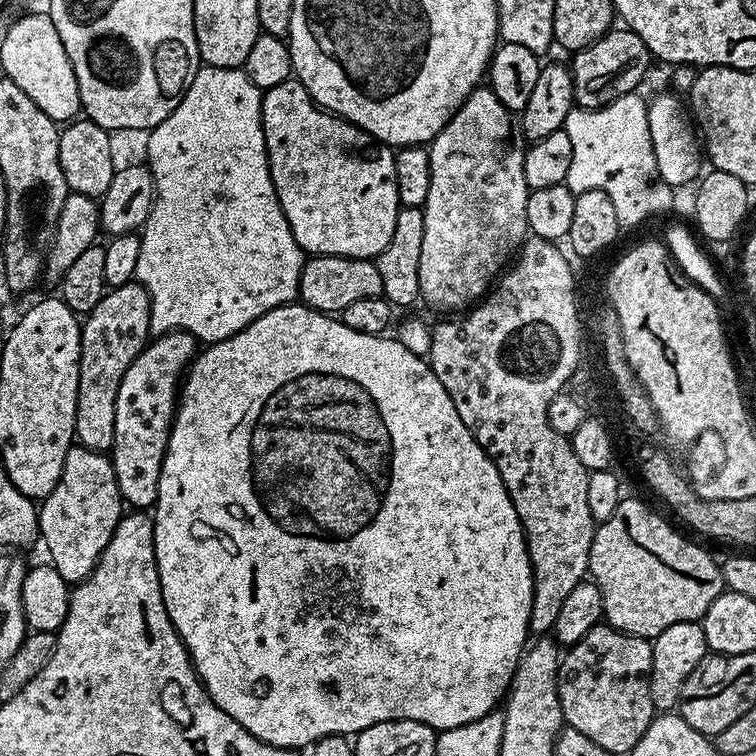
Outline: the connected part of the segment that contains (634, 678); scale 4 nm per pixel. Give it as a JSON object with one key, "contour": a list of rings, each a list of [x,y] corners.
{"contour":[[[601,622],[563,653],[558,670],[558,698],[565,725],[598,742],[609,754],[628,754],[654,715],[650,682],[652,640],[619,632]]]}

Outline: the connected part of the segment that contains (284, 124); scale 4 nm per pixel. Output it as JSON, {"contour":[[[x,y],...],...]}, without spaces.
{"contour":[[[295,78],[283,80],[278,86],[267,89],[260,101],[262,110],[262,122],[264,123],[264,137],[266,138],[266,150],[268,151],[268,165],[274,182],[274,190],[278,202],[282,206],[282,214],[286,214],[286,222],[290,222],[290,230],[298,242],[298,246],[305,253],[312,256],[349,256],[359,260],[367,260],[380,255],[380,251],[390,242],[390,234],[394,234],[394,222],[396,215],[400,213],[401,202],[398,198],[398,186],[396,185],[396,157],[389,145],[382,144],[371,136],[366,130],[362,130],[356,124],[344,120],[341,116],[334,116],[331,112],[319,107],[312,96],[304,89],[303,84]]]}

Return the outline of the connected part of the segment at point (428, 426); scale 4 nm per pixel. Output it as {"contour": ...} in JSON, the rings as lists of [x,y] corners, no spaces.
{"contour":[[[303,302],[283,304],[262,314],[262,318],[250,322],[250,326],[246,326],[238,334],[197,351],[183,377],[182,387],[178,393],[176,417],[172,419],[172,433],[168,439],[168,449],[158,478],[158,494],[152,522],[162,602],[210,698],[219,708],[226,710],[226,714],[230,714],[234,722],[238,722],[247,732],[254,734],[254,738],[270,746],[293,750],[304,747],[307,749],[317,740],[327,736],[348,736],[387,720],[422,722],[436,729],[437,733],[450,730],[454,726],[466,726],[466,722],[474,722],[486,714],[497,711],[498,705],[507,697],[508,690],[512,687],[516,667],[520,665],[520,658],[524,655],[530,640],[528,623],[532,609],[532,563],[524,541],[524,528],[520,525],[520,519],[514,510],[514,502],[502,482],[502,474],[498,474],[498,466],[494,466],[494,462],[485,454],[482,446],[478,446],[466,422],[458,418],[458,410],[454,410],[454,402],[450,394],[446,394],[446,386],[438,382],[427,359],[411,353],[396,338],[388,339],[387,335],[358,334],[358,330],[350,330],[350,326],[343,324],[335,315],[318,312]]]}

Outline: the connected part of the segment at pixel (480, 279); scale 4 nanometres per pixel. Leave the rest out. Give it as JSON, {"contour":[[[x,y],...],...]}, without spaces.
{"contour":[[[477,86],[468,95],[466,102],[462,102],[462,106],[450,118],[450,122],[446,122],[446,126],[442,126],[442,130],[432,139],[432,143],[428,148],[428,157],[430,158],[430,194],[426,194],[426,202],[423,207],[426,238],[422,238],[422,258],[418,261],[418,282],[420,283],[420,300],[423,303],[428,303],[432,308],[441,308],[444,314],[456,314],[469,306],[475,305],[493,287],[494,281],[501,275],[502,269],[513,259],[514,253],[529,235],[526,202],[528,201],[530,189],[524,173],[526,148],[523,143],[520,145],[520,140],[522,141],[522,136],[514,123],[513,113],[509,112],[506,106],[502,106],[502,102],[498,102],[498,98],[492,92],[491,87]]]}

